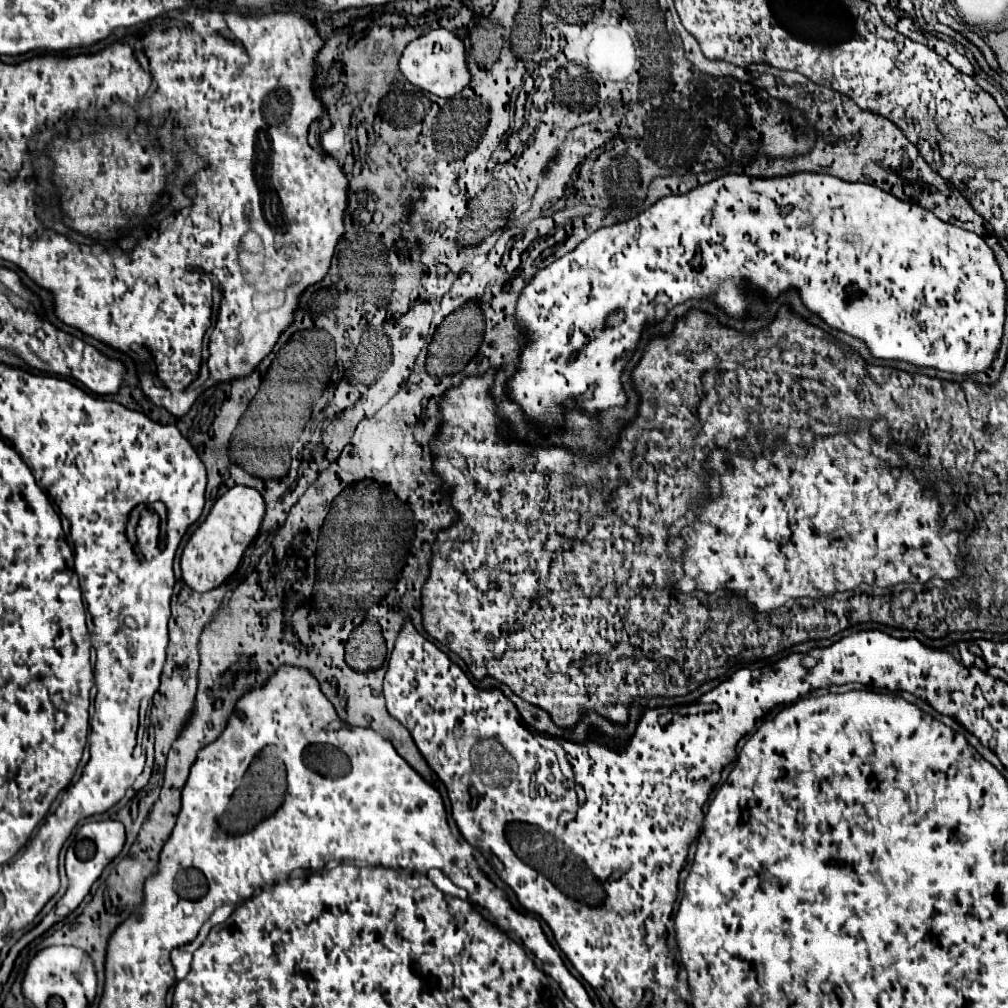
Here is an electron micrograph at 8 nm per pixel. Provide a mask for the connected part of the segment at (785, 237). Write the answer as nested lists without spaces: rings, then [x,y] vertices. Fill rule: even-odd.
[[[729,173],[719,179],[713,179],[711,183],[705,183],[685,195],[669,195],[659,199],[655,205],[649,209],[641,211],[629,221],[615,223],[611,227],[603,227],[595,231],[589,239],[585,239],[575,251],[569,255],[557,259],[543,271],[535,275],[535,279],[525,287],[521,293],[519,305],[517,305],[517,321],[519,325],[527,331],[529,343],[521,351],[521,363],[517,375],[509,381],[507,391],[509,395],[523,407],[525,415],[531,419],[531,423],[547,423],[547,429],[555,429],[555,425],[565,425],[563,409],[565,405],[577,405],[579,409],[589,411],[591,415],[597,415],[603,409],[609,407],[621,407],[625,405],[627,397],[621,389],[621,373],[625,363],[631,359],[633,351],[637,349],[637,339],[639,339],[639,329],[647,321],[645,317],[645,307],[653,305],[659,293],[665,293],[669,297],[667,307],[655,307],[655,313],[659,319],[663,319],[665,309],[685,303],[685,299],[703,299],[703,295],[711,295],[713,301],[723,307],[731,317],[743,319],[749,311],[749,297],[743,291],[743,283],[751,283],[761,295],[767,299],[775,299],[779,293],[783,293],[789,287],[799,289],[801,299],[805,305],[823,317],[823,321],[835,329],[841,329],[853,337],[865,339],[869,343],[869,349],[873,351],[875,357],[879,359],[901,359],[909,361],[913,365],[921,367],[935,367],[941,371],[951,371],[959,375],[975,373],[975,371],[985,371],[991,361],[995,359],[995,353],[1001,343],[1003,335],[1003,321],[1005,321],[1005,281],[1003,275],[997,267],[997,261],[993,259],[993,251],[983,243],[979,235],[973,235],[965,229],[941,223],[931,211],[925,211],[917,203],[907,203],[901,201],[869,183],[847,183],[841,181],[833,175],[821,175],[821,173],[793,173],[785,177],[771,177],[771,179],[757,179],[757,177],[747,177],[747,175],[737,175]],[[615,311],[623,311],[623,321],[617,325],[609,325],[609,315]]]

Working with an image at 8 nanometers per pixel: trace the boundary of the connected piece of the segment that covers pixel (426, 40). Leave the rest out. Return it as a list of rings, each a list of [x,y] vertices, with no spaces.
[[[435,29],[427,35],[421,35],[419,39],[411,41],[401,55],[399,67],[401,67],[401,73],[405,75],[405,79],[409,79],[413,85],[417,85],[429,93],[435,93],[439,97],[453,97],[459,91],[463,91],[471,81],[471,73],[469,73],[467,61],[465,61],[465,45],[455,33],[451,33],[447,29]]]

